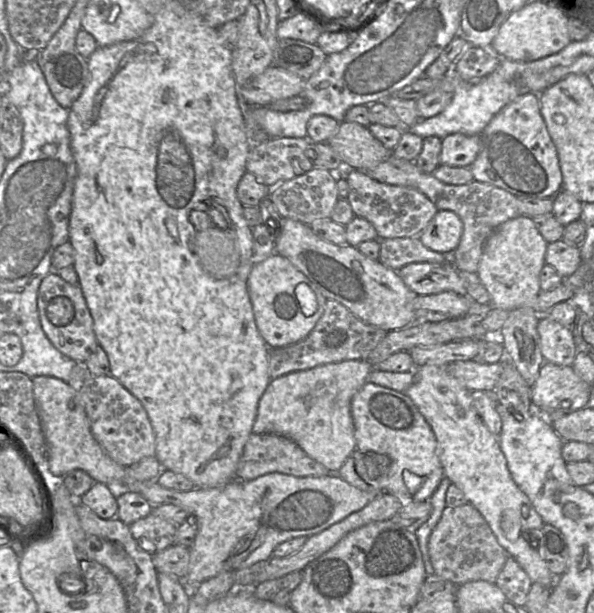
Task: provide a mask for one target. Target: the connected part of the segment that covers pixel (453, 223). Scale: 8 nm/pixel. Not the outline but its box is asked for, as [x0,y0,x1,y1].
[420,210,463,254]

